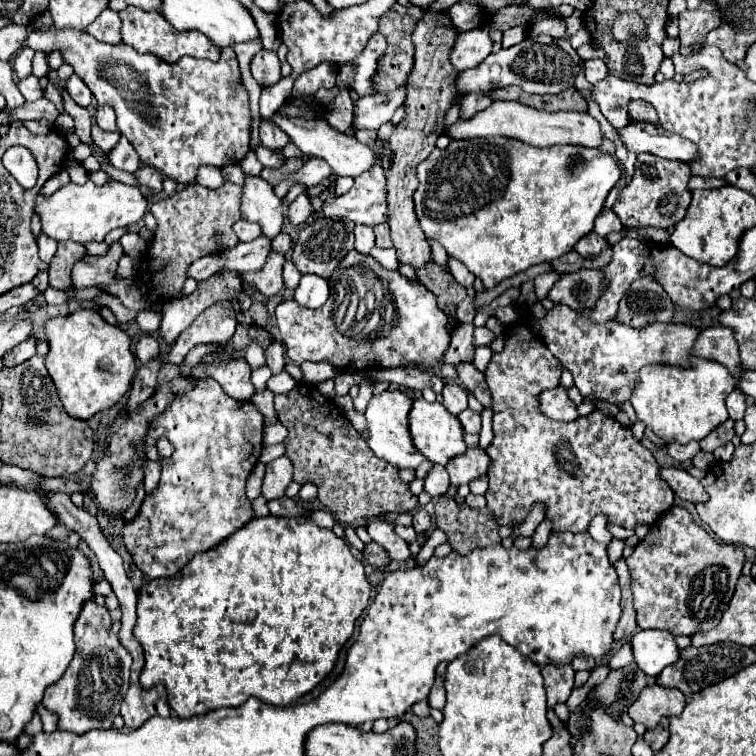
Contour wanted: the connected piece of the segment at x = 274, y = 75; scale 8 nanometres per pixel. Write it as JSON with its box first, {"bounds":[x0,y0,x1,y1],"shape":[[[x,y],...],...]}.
{"bounds":[251,49,281,87],"shape":[[[261,49],[251,59],[251,73],[261,87],[275,85],[281,79],[281,63],[277,59],[277,53],[269,53],[267,49]]]}

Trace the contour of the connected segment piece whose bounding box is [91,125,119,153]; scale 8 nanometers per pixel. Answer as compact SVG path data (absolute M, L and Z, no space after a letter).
M93 125L93 143L101 149L101 151L105 151L105 153L109 153L109 149L113 149L115 147L115 143L119 141L119 133L109 133L109 131L103 131L103 129L99 129L97 125Z

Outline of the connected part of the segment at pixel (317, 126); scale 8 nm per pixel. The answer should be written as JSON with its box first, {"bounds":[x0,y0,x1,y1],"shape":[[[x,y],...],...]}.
{"bounds":[261,113,375,177],"shape":[[[273,113],[269,119],[261,119],[261,121],[275,123],[281,131],[285,131],[289,135],[289,139],[301,149],[301,153],[305,153],[309,157],[325,159],[335,175],[357,177],[357,175],[361,175],[365,169],[369,169],[375,163],[375,153],[373,153],[371,147],[359,143],[355,137],[339,133],[323,117],[319,117],[317,121],[305,121],[305,117],[277,117]]]}

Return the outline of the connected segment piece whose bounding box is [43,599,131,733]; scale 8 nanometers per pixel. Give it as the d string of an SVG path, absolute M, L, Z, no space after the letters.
M93 599L83 605L75 623L75 645L77 651L69 663L69 669L65 669L59 681L45 689L43 705L49 711L59 713L57 729L61 731L85 733L95 727L111 729L113 719L119 715L119 705L129 689L131 655L121 645L119 637L111 633L111 617L107 607L95 605Z

